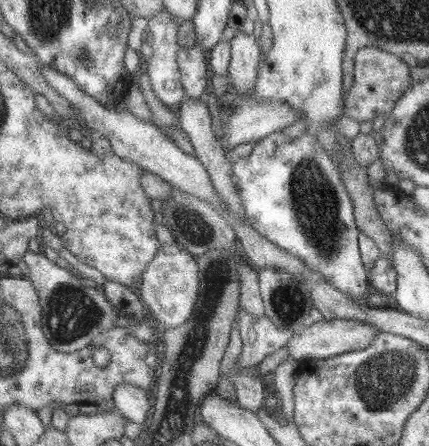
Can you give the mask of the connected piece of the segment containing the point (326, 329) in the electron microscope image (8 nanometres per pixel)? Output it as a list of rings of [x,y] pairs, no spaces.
[[[332,319],[310,322],[301,331],[295,331],[291,340],[287,342],[289,359],[305,361],[307,359],[330,358],[345,352],[352,352],[367,348],[373,342],[373,338],[379,334],[375,325],[369,325],[365,321],[355,319]]]

